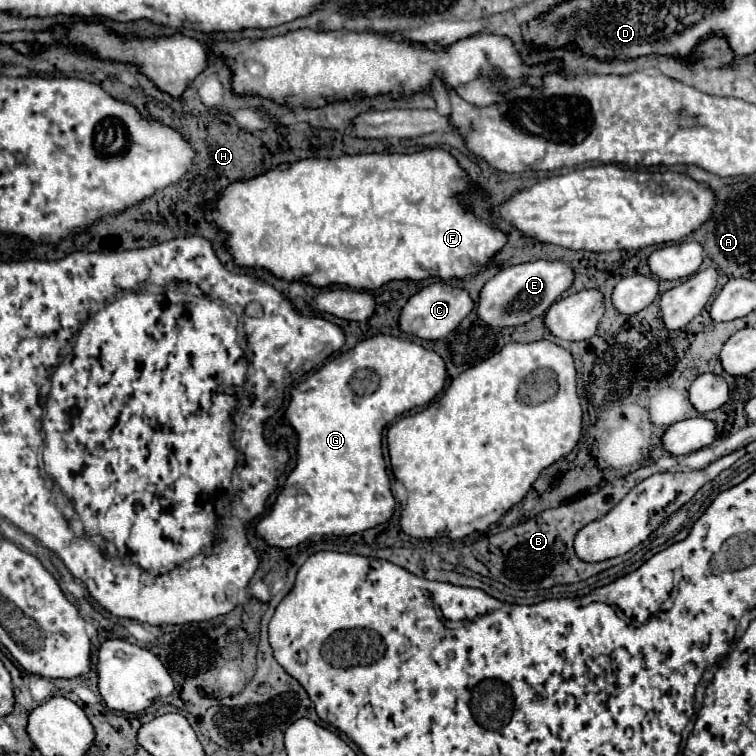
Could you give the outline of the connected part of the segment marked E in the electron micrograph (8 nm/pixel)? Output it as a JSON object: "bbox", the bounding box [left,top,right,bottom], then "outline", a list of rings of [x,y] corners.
{"bbox":[476,261,574,327],"outline":[[[532,261],[522,265],[512,265],[502,269],[492,277],[480,291],[476,315],[482,323],[490,327],[516,327],[532,321],[546,313],[546,309],[570,287],[574,279],[572,269],[562,261]]]}

